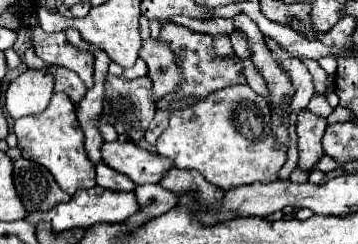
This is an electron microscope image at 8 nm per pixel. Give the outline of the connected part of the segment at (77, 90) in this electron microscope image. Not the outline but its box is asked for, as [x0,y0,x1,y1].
[47,66,86,105]

